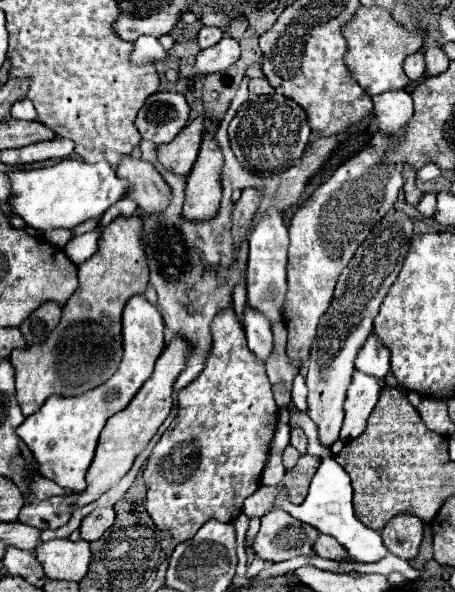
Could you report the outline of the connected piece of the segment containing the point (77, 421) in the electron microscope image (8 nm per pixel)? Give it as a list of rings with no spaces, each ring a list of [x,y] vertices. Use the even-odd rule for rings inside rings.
[[[133,296],[123,310],[123,360],[119,370],[105,384],[71,398],[51,396],[43,408],[25,418],[25,422],[17,428],[17,436],[27,444],[39,468],[37,474],[53,480],[55,484],[71,490],[85,490],[85,474],[93,462],[95,446],[105,422],[111,414],[121,412],[139,392],[143,382],[153,374],[155,360],[161,356],[165,348],[163,340],[163,318],[159,310],[145,300],[145,296]]]

